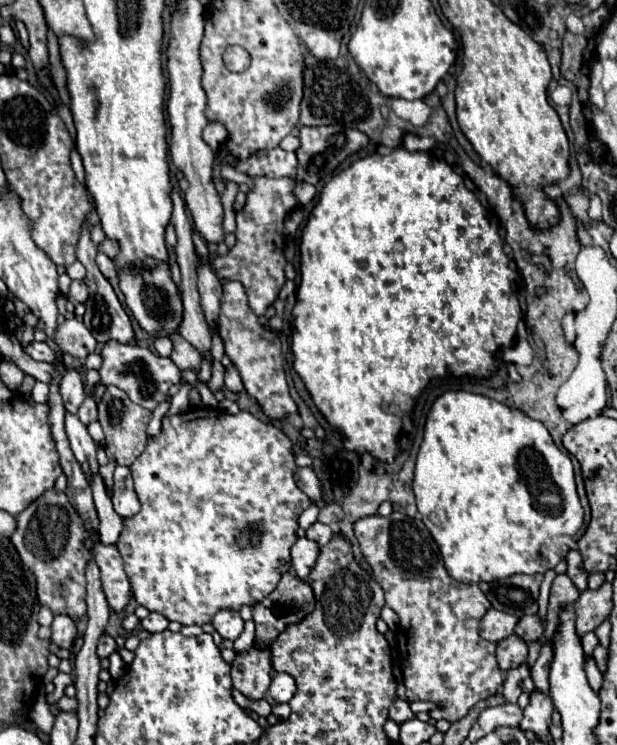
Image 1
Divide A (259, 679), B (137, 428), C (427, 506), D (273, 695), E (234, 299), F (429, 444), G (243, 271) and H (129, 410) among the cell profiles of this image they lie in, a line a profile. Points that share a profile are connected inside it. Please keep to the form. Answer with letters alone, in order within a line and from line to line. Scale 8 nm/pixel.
A
B H
C F
D
E
G

